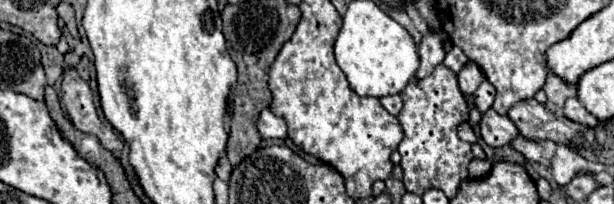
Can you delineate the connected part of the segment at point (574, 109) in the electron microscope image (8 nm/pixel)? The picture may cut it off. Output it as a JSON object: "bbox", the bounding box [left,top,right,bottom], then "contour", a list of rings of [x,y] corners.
{"bbox":[564,98,598,126],"contour":[[[568,98],[564,104],[564,116],[570,118],[572,122],[584,124],[584,126],[596,126],[598,120],[578,102],[578,98]]]}

